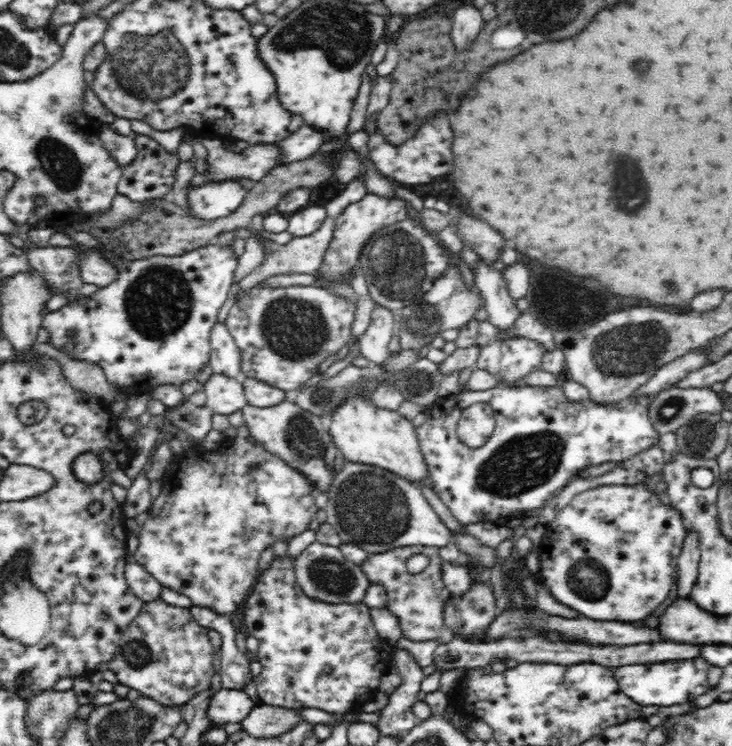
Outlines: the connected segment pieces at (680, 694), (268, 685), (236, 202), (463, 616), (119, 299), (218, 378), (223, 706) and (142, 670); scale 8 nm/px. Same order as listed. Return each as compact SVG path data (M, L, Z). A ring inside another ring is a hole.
M704 657L669 660L661 663L631 664L616 669L615 677L620 690L641 706L672 706L693 702L708 689L707 672L710 663Z
M288 556L274 557L272 564L257 576L257 582L245 598L244 624L248 626L246 635L260 642L260 648L253 657L262 665L261 673L253 677L257 701L294 710L318 708L330 714L358 711L361 703L370 699L370 694L366 692L380 690L380 679L386 672L386 664L382 660L388 660L392 648L386 648L386 642L377 634L370 618L369 606L363 602L327 603L310 598L300 588L292 568L294 560Z
M238 181L207 183L188 192L188 214L204 220L228 216L243 203L245 196L246 189Z
M490 580L474 582L461 595L451 595L443 588L441 597L444 600L442 602L444 625L456 638L465 642L488 642L484 641L484 634L501 612L496 607Z
M208 243L204 248L197 247L186 254L173 257L154 255L145 259L124 261L121 265L116 266L118 276L112 284L100 287L92 296L81 296L76 299L76 302L68 303L66 306L60 307L55 311L48 311L44 315L41 327L49 332L49 340L46 343L50 343L56 349L60 349L60 351L68 354L70 358L85 360L98 365L104 371L108 383L118 387L125 388L130 386L134 390L148 390L148 388L156 388L163 384L174 384L179 387L183 382L194 379L195 374L204 365L208 365L212 350L209 341L210 330L212 330L212 327L217 322L217 314L220 312L220 307L226 302L226 298L230 294L236 266L238 266L238 260L236 260L236 254L232 252L232 248L222 248L222 246L212 243Z
M212 373L203 384L205 404L216 414L232 414L247 404L247 398L240 378L232 378L220 373Z
M221 688L213 694L208 704L208 719L215 726L224 726L228 722L241 724L241 720L248 716L256 703L244 689Z
M161 597L148 601L132 619L128 629L122 632L118 650L108 664L115 672L117 682L137 690L140 695L150 697L166 706L185 705L196 694L210 688L214 672L214 648L208 637L209 629L205 622L196 622L189 609L172 606Z

